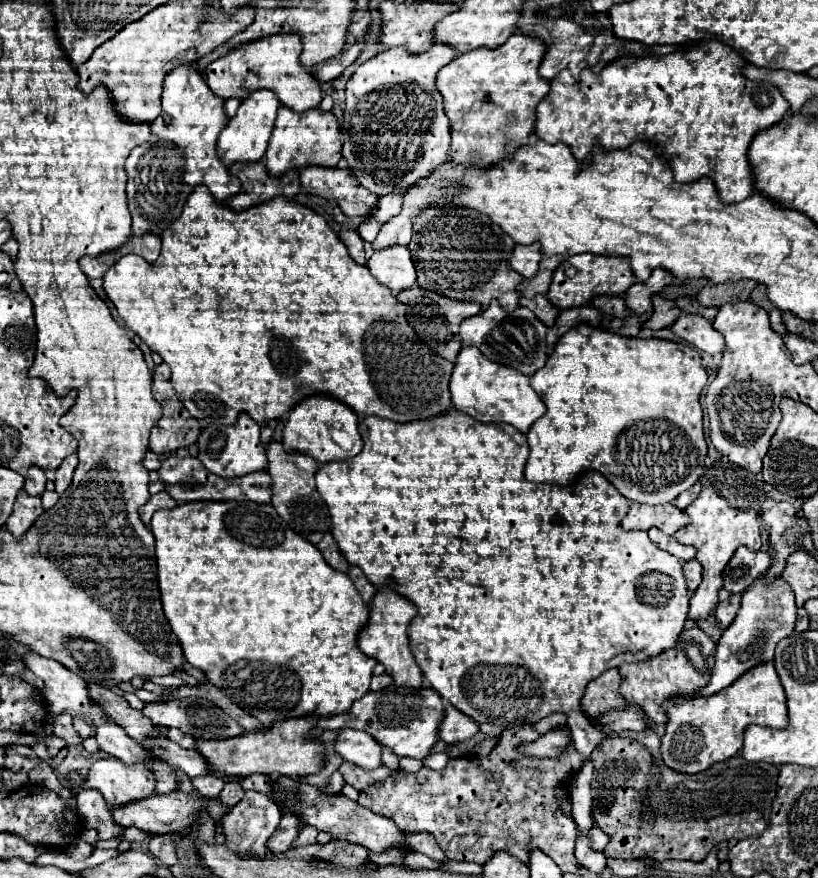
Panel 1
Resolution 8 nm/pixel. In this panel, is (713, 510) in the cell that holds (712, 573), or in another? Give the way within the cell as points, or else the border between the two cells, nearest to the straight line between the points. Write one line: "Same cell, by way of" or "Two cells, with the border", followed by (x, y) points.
Same cell, by way of (711, 542)

